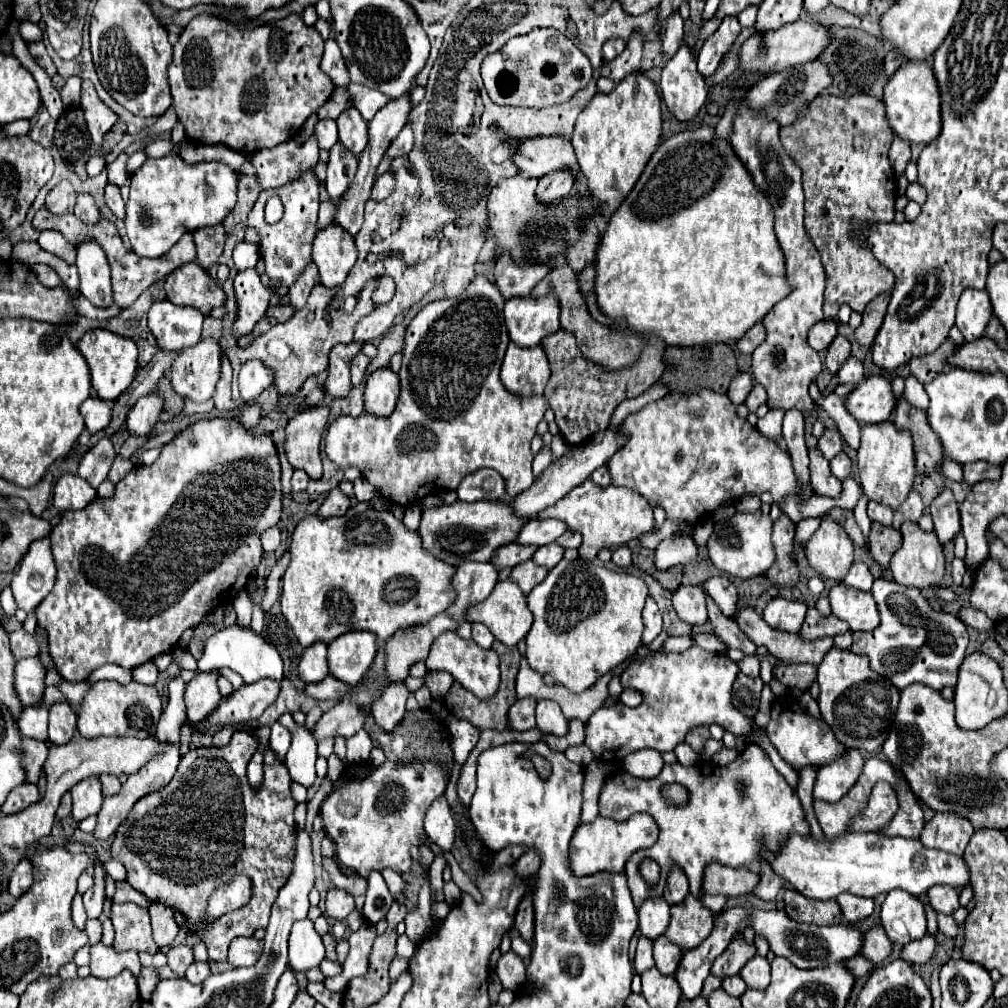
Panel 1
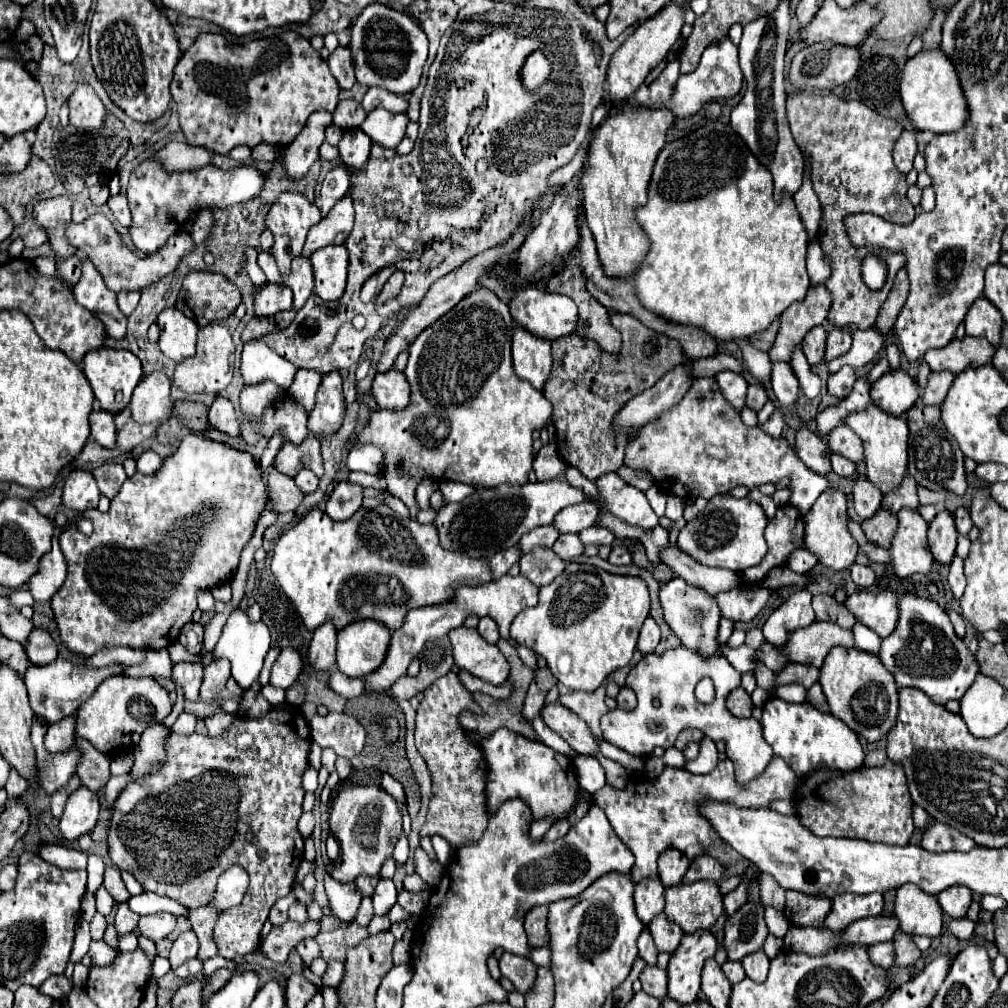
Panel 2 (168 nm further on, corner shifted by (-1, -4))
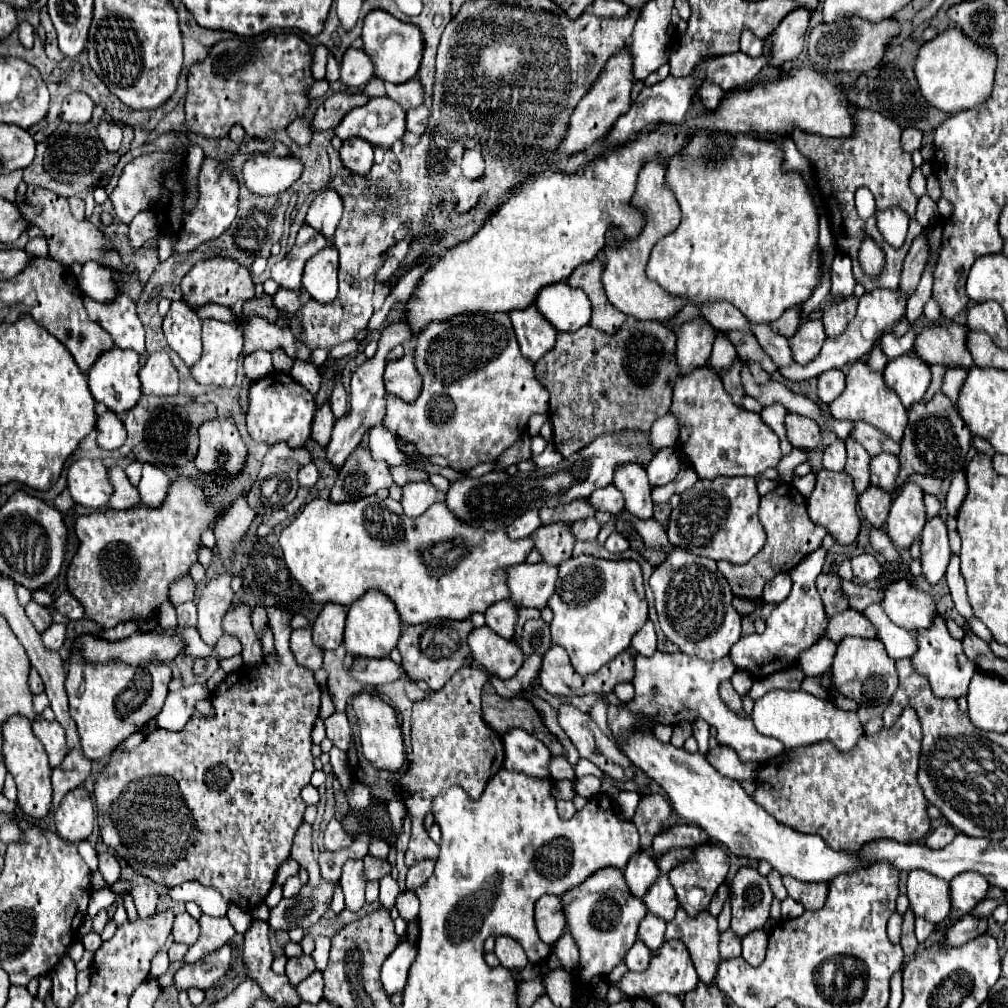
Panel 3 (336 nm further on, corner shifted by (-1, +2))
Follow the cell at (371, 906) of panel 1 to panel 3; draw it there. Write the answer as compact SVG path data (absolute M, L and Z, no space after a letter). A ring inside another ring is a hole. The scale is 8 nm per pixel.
M388 875L380 881L380 901L386 909L390 909L394 905L396 897L398 897L398 883Z

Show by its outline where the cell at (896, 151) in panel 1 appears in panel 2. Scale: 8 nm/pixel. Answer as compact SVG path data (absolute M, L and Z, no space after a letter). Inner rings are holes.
M904 131L900 139L894 145L894 165L898 171L904 171L904 175L912 169L912 161L916 155L916 139L912 131Z

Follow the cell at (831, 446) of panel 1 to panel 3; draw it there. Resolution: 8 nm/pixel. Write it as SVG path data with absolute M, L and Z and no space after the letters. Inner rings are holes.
M858 421L856 427L854 427L854 431L852 431L852 437L858 439L858 441L864 445L864 449L868 451L870 457L878 455L880 451L882 451L882 453L892 453L892 455L898 455L898 453L900 453L900 443L890 441L890 437L884 437L882 431L874 429L874 427L868 425L868 423Z

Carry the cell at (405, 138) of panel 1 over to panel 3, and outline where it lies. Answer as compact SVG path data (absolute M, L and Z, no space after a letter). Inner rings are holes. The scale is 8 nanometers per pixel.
M418 107L418 109L408 111L408 129L406 129L406 135L404 135L406 145L418 143L420 135L428 129L428 119L430 119L430 109L428 107Z

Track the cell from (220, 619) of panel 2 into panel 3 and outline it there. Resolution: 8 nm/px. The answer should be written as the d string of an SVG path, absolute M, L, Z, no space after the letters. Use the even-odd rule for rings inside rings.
M280 443L280 445L272 445L270 451L264 455L264 461L262 461L262 467L260 467L260 473L258 473L258 479L256 483L252 485L250 493L248 493L248 505L256 511L256 513L262 513L262 515L268 515L272 511L278 511L278 509L284 509L294 497L296 497L296 491L298 491L298 471L300 467L304 467L306 463L310 463L310 453L306 449L290 449L286 443Z

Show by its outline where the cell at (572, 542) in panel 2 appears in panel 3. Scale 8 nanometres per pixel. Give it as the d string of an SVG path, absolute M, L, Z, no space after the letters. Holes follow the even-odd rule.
M596 517L580 519L580 521L576 521L576 523L572 525L572 533L576 535L576 539L582 539L582 541L586 541L586 539L596 539L596 535L598 535L600 529L602 529L602 525L600 525L600 521L598 521Z

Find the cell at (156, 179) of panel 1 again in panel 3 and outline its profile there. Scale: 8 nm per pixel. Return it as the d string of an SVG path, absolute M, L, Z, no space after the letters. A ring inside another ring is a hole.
M258 155L256 159L246 161L244 181L252 193L278 195L302 175L302 169L302 161L294 157Z

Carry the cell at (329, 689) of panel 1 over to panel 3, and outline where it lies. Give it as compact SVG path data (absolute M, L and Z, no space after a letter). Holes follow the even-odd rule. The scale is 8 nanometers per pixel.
M382 657L382 659L356 659L356 663L352 665L350 673L358 679L364 681L368 685L384 685L384 683L392 683L396 679L400 679L402 675L406 675L406 671L402 669L402 665L396 665L390 657Z

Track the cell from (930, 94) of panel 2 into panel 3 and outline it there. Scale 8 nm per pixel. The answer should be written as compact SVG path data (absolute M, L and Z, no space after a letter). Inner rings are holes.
M952 27L922 45L914 71L924 99L940 111L954 115L958 111L978 107L990 97L996 57L994 53L990 53L990 49L982 49L982 45L970 41L970 37L962 33L962 29Z

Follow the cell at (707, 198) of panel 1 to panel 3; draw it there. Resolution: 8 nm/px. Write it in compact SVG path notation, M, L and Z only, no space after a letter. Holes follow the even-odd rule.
M702 133L694 137L680 155L670 159L666 169L666 183L682 209L682 223L656 243L646 267L648 277L668 293L686 297L692 303L726 299L754 323L772 323L786 309L810 299L822 279L824 267L818 247L816 191L800 173L782 171L782 161L782 149L758 137L730 137L724 133Z

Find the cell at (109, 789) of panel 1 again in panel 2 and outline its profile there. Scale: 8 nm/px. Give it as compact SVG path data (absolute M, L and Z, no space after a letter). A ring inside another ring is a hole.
M78 735L76 743L84 751L82 763L78 765L78 777L82 779L82 785L90 787L92 791L102 789L110 779L110 759L102 755L98 749L94 749L86 739L80 739Z

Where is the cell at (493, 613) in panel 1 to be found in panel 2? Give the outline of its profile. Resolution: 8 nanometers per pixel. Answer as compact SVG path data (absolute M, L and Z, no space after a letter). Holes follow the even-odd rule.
M504 575L498 581L484 583L478 587L458 587L454 597L442 605L430 605L430 607L420 607L420 609L408 611L406 623L398 631L392 633L392 639L390 639L390 645L388 645L388 651L386 651L382 665L364 677L364 681L366 681L364 693L372 695L372 693L388 691L394 685L394 681L398 681L400 677L404 677L408 673L410 663L422 653L422 647L430 639L440 639L450 629L462 627L464 621L472 615L474 617L492 617L500 629L500 637L510 641L510 625L516 619L516 615L520 611L524 611L526 607L534 607L536 603L538 603L538 587L534 587L522 575L516 575L516 577Z

